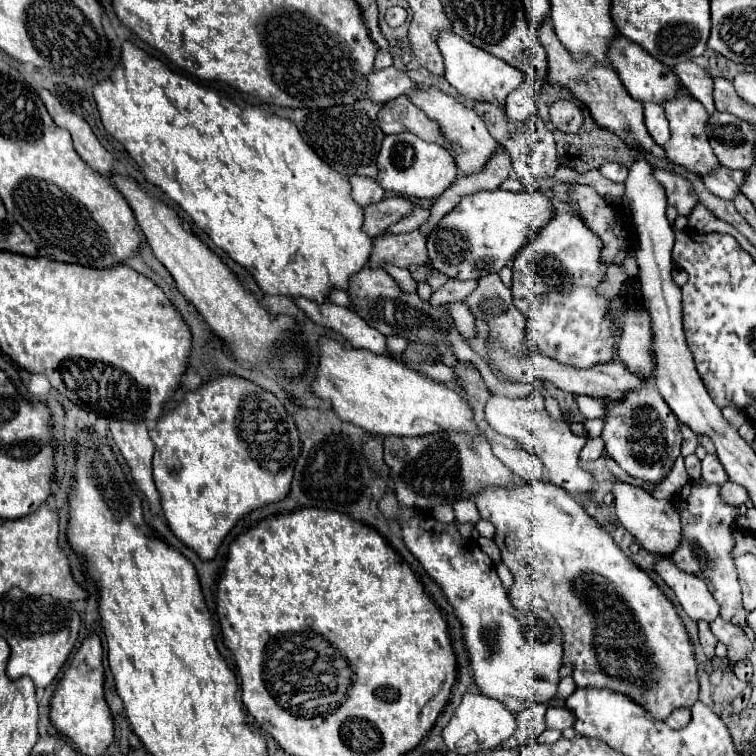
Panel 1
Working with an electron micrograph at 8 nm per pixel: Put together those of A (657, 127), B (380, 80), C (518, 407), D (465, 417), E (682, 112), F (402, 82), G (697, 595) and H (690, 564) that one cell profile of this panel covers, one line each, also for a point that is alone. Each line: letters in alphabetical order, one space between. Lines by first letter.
A
B F
C
D
E
G
H

